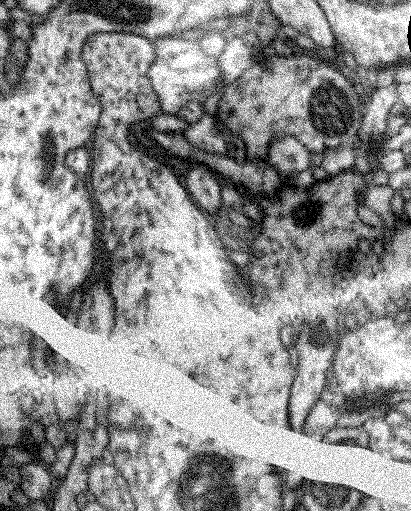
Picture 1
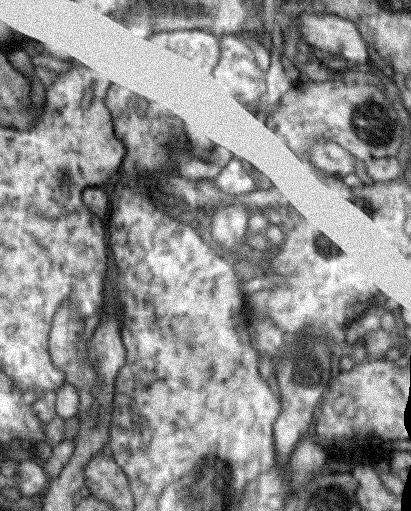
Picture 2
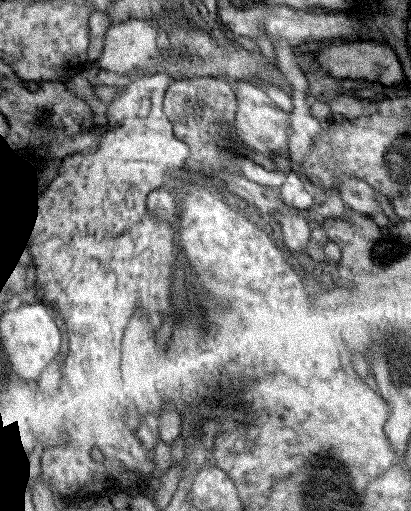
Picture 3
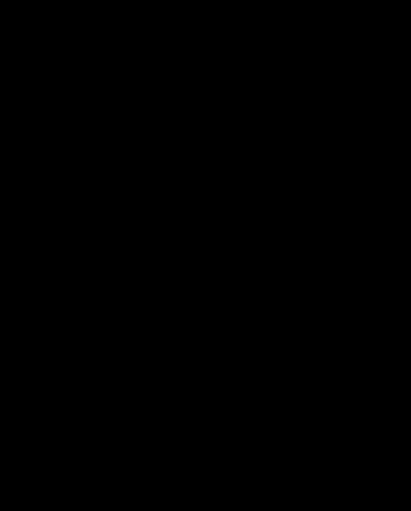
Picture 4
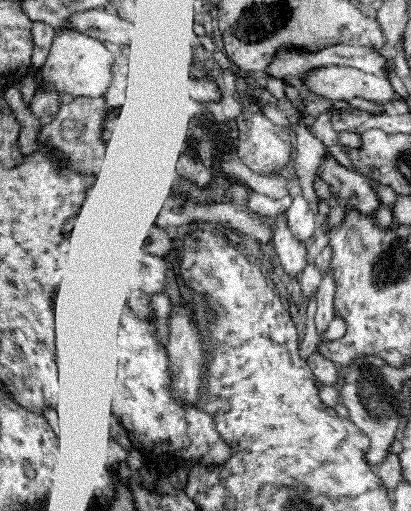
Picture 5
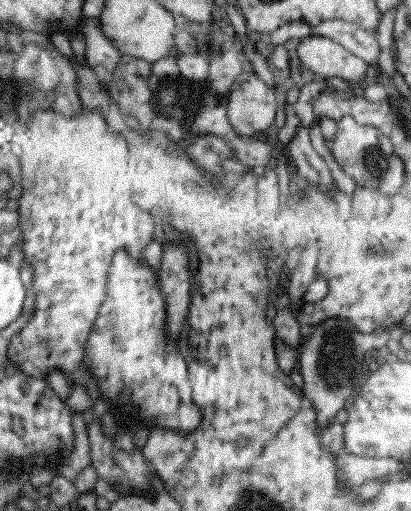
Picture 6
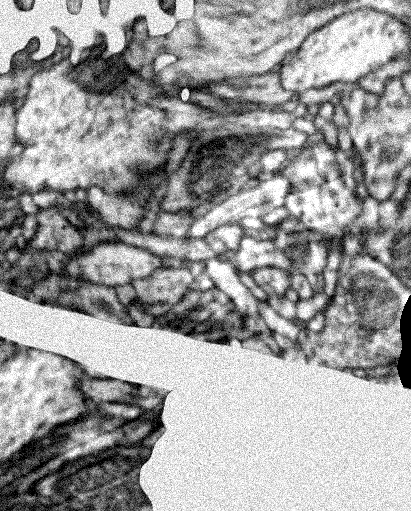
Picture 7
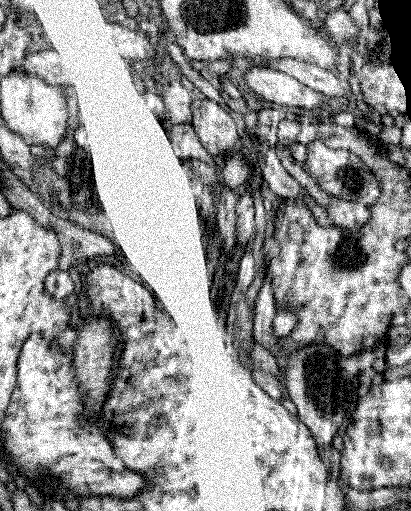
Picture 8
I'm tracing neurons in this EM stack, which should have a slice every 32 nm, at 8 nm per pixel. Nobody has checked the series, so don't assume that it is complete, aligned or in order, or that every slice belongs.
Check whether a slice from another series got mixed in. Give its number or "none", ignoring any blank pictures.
7

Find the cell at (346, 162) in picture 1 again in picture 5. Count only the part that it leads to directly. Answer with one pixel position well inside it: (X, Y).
(407, 210)

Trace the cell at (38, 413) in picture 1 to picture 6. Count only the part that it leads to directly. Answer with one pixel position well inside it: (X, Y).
(77, 401)

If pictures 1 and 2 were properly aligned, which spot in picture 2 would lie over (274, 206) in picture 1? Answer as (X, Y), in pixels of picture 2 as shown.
(298, 228)

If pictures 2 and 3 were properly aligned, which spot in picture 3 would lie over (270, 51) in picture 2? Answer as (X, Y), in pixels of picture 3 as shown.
(292, 94)

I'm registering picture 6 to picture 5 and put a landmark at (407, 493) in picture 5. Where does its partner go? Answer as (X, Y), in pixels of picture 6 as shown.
(350, 464)

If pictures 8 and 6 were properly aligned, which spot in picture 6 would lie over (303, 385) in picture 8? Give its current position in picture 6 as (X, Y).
(316, 356)

